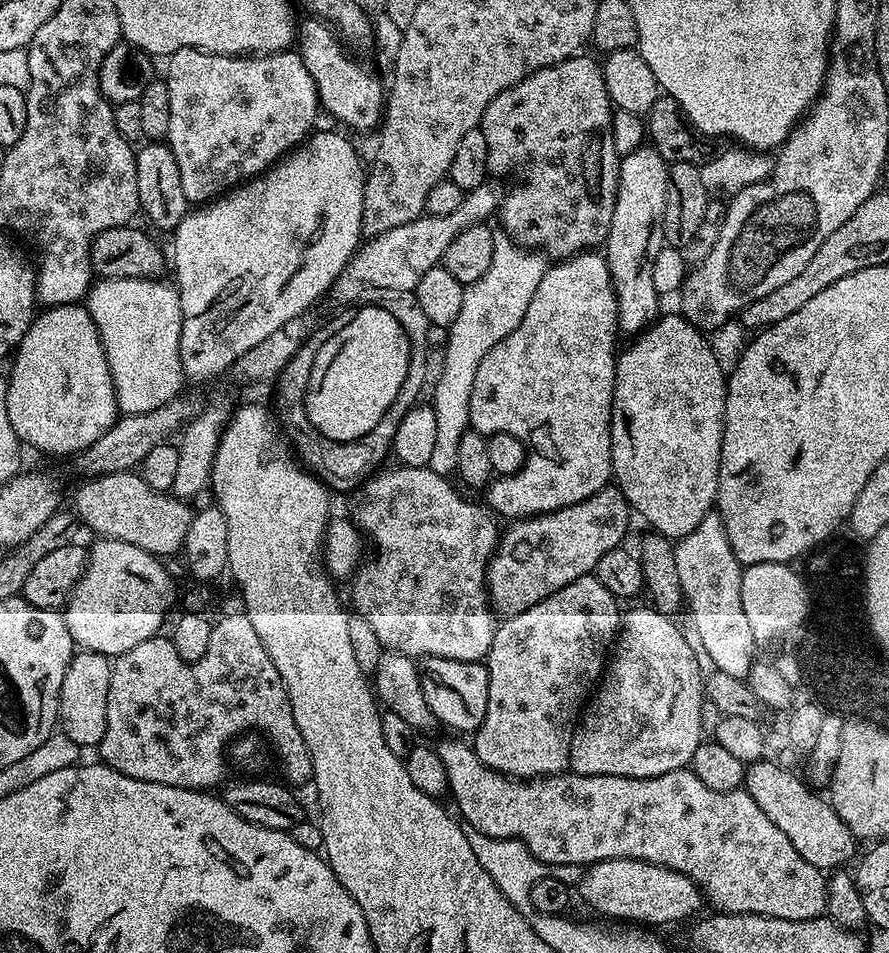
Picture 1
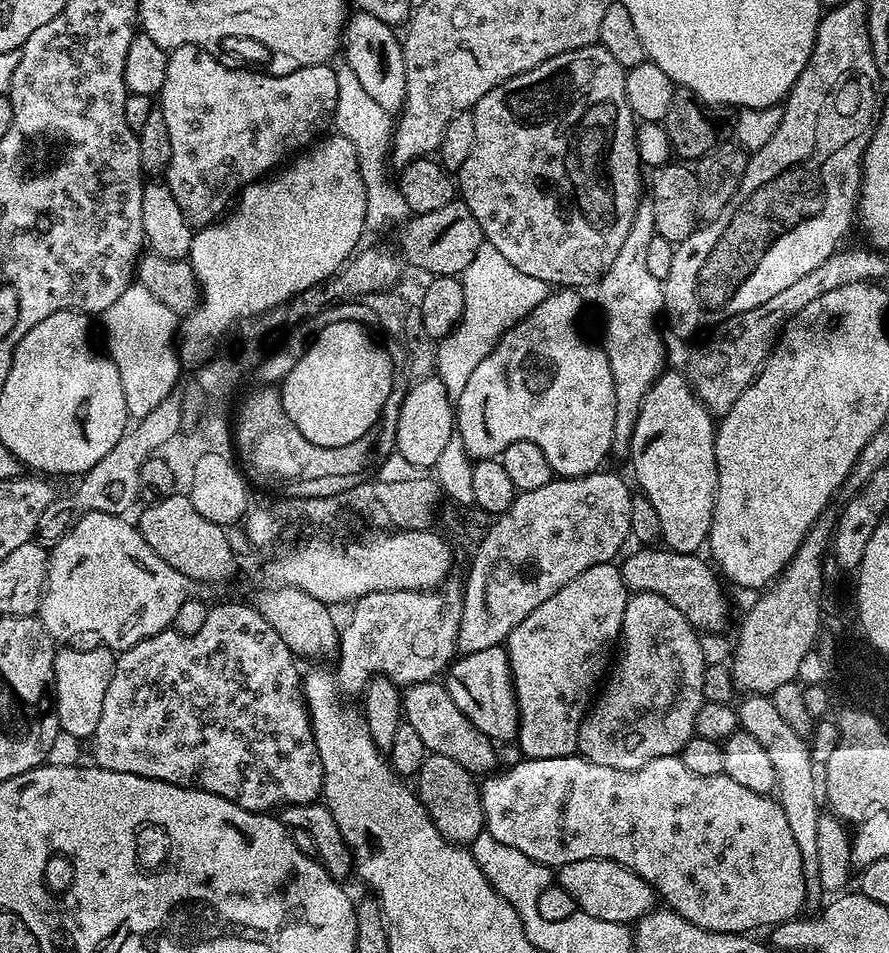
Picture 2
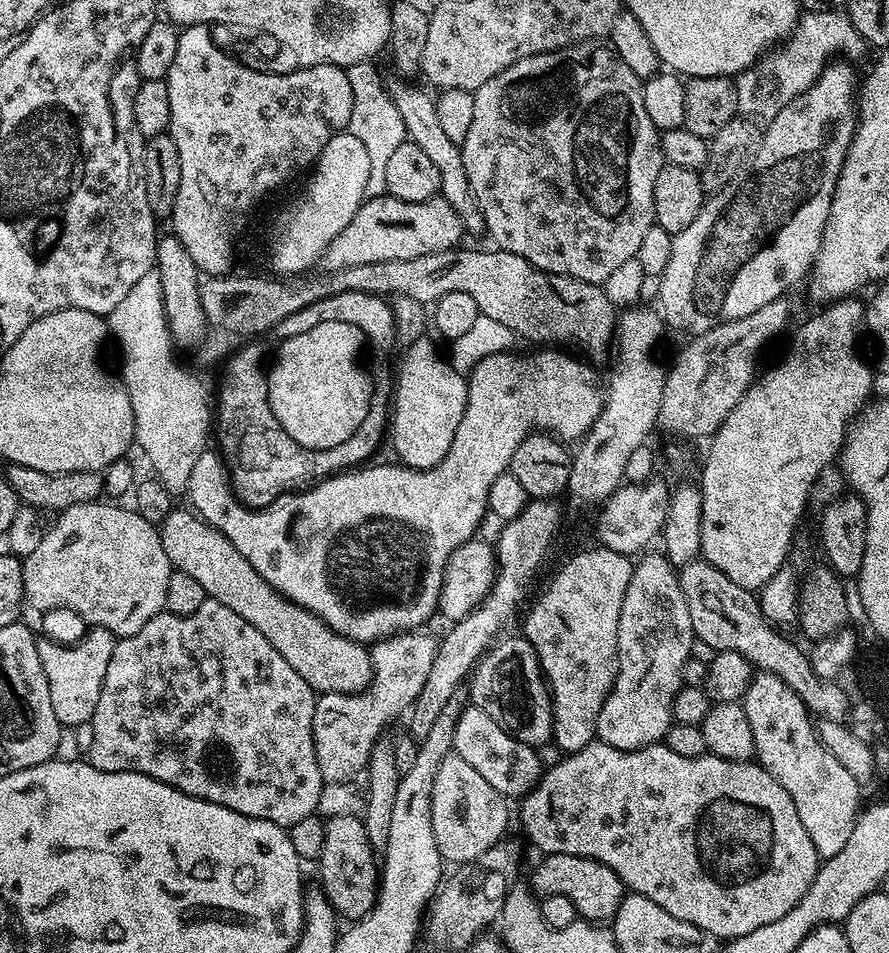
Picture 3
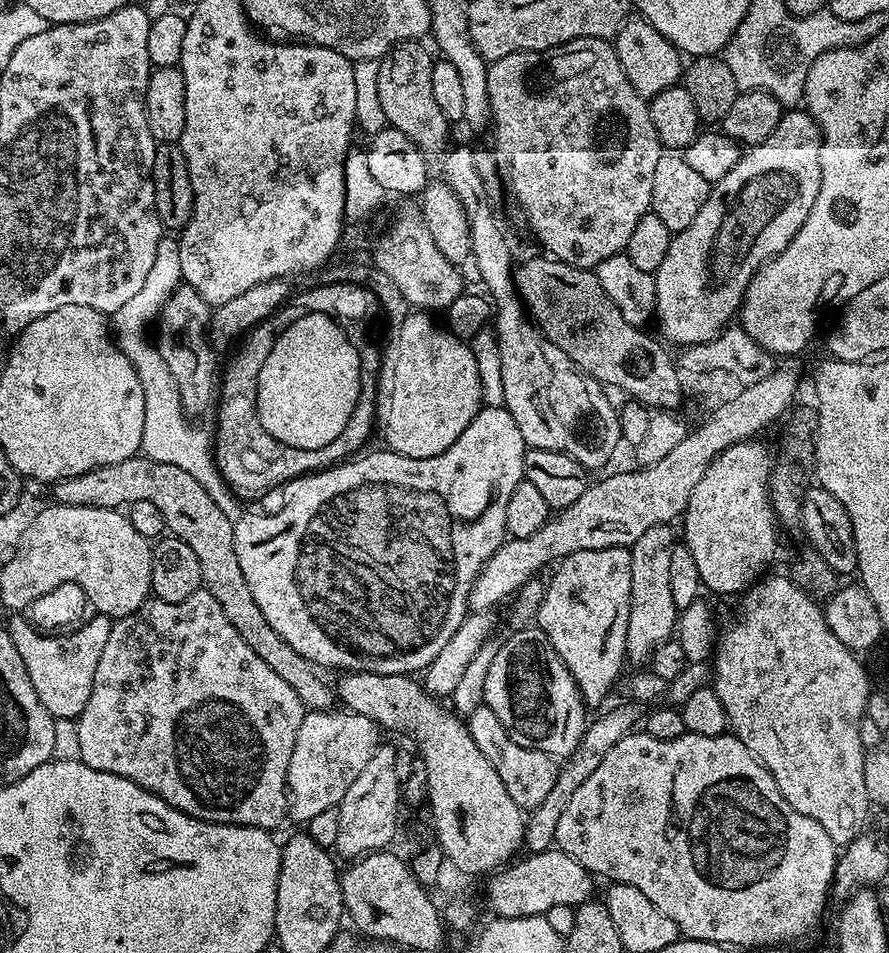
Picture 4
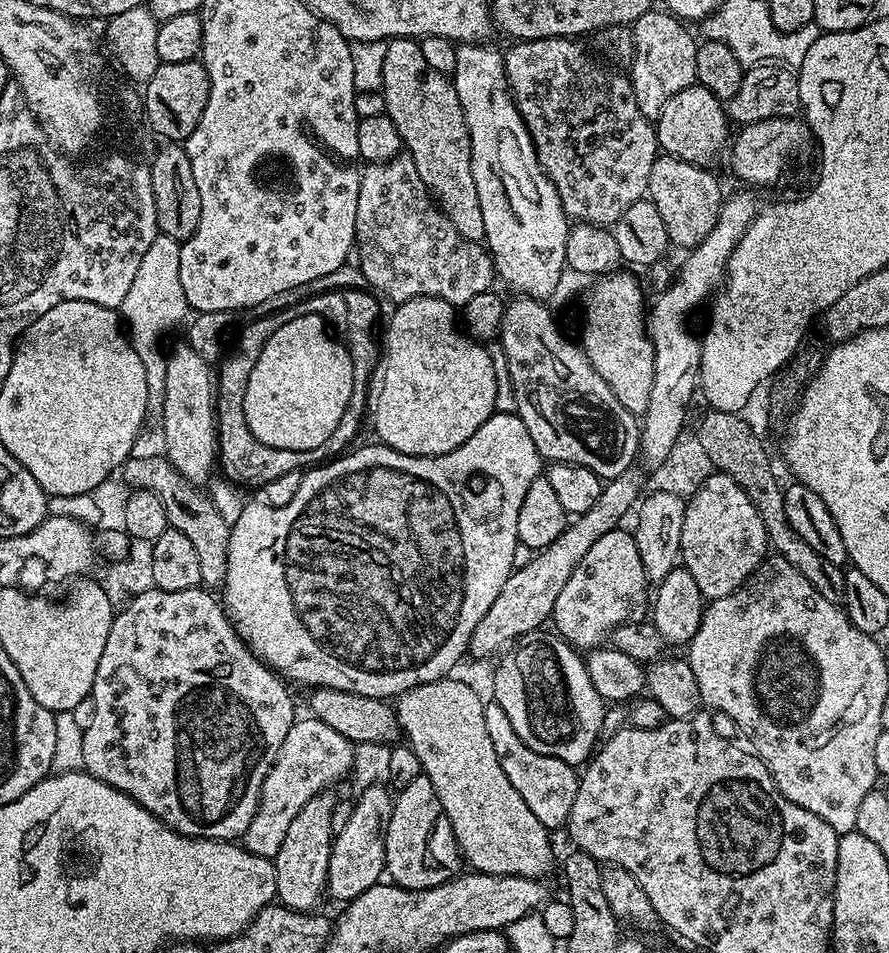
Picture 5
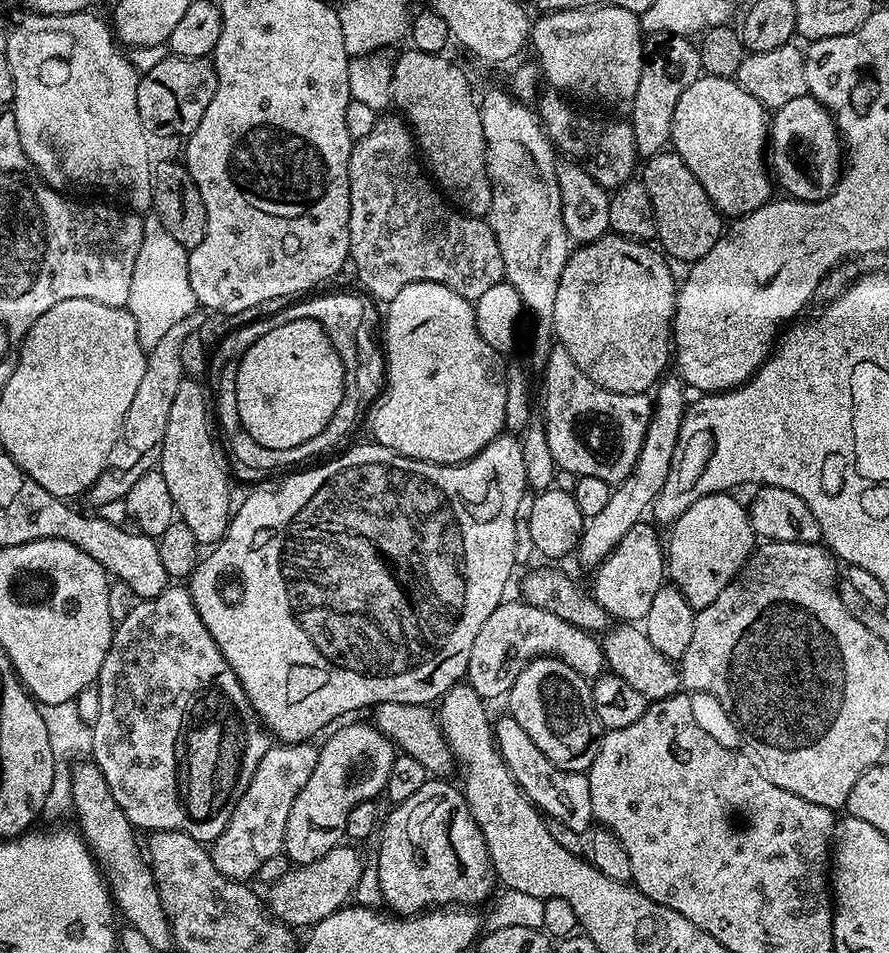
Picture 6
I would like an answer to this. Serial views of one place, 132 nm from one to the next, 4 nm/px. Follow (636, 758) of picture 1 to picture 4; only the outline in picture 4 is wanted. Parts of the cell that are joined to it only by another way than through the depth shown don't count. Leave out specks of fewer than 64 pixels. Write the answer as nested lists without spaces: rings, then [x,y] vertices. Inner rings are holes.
[[[666,524],[650,526],[638,542],[630,545],[630,622],[626,626],[626,660],[629,665],[644,666],[657,648],[673,639],[677,631],[678,610],[670,594],[670,554],[674,547],[673,529]],[[645,663],[645,664],[644,664]]]

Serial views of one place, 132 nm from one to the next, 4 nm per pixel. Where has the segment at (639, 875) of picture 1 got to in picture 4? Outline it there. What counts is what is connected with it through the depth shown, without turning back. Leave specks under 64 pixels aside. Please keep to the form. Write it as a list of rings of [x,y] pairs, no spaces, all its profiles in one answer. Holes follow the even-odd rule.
[[[553,846],[544,852],[534,852],[525,857],[525,860],[517,859],[501,867],[489,879],[493,880],[488,884],[488,904],[493,908],[496,916],[502,918],[543,916],[544,912],[553,906],[576,908],[577,905],[593,899],[594,877],[592,873],[587,872],[578,862],[574,862],[570,854]]]

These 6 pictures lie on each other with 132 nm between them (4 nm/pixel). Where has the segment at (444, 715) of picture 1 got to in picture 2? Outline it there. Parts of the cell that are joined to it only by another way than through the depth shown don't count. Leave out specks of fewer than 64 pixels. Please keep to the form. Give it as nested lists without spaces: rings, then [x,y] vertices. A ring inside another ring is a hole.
[[[504,646],[478,650],[453,659],[447,669],[446,687],[454,706],[494,742],[517,739],[520,731],[520,711],[516,705],[516,687],[512,684],[512,671],[508,665],[508,649]]]

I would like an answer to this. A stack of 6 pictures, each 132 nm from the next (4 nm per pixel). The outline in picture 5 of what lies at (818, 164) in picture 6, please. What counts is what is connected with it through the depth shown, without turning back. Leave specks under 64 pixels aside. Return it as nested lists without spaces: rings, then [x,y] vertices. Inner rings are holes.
[[[774,118],[773,120],[763,120],[757,124],[746,124],[739,129],[740,133],[733,135],[730,140],[730,147],[726,152],[728,164],[732,167],[732,172],[740,180],[745,180],[748,184],[776,184],[784,176],[784,171],[788,168],[788,163],[795,156],[800,156],[808,147],[813,147],[814,137],[805,121],[800,118]]]

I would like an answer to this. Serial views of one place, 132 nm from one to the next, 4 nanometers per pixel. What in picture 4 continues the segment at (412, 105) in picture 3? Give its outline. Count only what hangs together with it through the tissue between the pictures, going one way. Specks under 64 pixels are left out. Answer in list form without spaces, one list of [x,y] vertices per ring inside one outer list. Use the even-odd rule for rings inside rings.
[[[464,144],[451,148],[449,147],[439,157],[440,172],[444,175],[441,177],[443,183],[447,184],[448,189],[455,194],[460,208],[464,211],[464,217],[470,226],[474,269],[476,268],[477,274],[480,275],[481,282],[488,287],[486,292],[494,309],[494,331],[502,358],[503,407],[507,408],[514,422],[518,422],[518,430],[522,430],[522,438],[529,449],[554,450],[574,458],[583,468],[589,470],[600,468],[615,454],[616,447],[621,447],[622,444],[617,409],[615,407],[612,409],[605,385],[598,383],[593,376],[579,371],[576,365],[570,362],[570,358],[566,358],[566,353],[558,350],[558,346],[554,346],[554,342],[550,342],[550,338],[546,338],[526,315],[524,302],[516,288],[512,248],[508,245],[507,234],[500,229],[500,224],[496,221],[491,206],[488,205],[488,192],[484,189],[484,180],[480,177],[479,170],[476,169],[476,156]]]

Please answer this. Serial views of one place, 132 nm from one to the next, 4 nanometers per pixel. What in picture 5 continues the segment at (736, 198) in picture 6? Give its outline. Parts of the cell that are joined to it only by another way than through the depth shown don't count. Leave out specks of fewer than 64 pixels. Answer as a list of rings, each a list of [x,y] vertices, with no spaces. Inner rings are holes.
[[[694,83],[674,94],[674,98],[662,106],[662,114],[654,121],[656,143],[661,153],[688,160],[691,164],[712,166],[729,147],[728,124],[730,117],[722,101],[701,84]]]

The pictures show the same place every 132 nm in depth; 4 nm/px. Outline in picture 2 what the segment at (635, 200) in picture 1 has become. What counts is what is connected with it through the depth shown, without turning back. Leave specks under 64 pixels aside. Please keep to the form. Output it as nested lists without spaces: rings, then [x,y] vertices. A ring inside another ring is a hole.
[[[641,199],[638,210],[634,214],[634,222],[630,222],[630,234],[626,234],[626,242],[622,242],[621,249],[618,250],[617,257],[614,258],[614,262],[610,262],[610,266],[606,270],[606,274],[601,276],[598,283],[595,285],[594,291],[596,291],[596,304],[600,307],[600,340],[598,339],[599,347],[604,349],[606,358],[610,362],[610,374],[614,374],[614,434],[612,435],[613,449],[618,453],[629,451],[632,443],[632,435],[634,434],[634,422],[638,422],[638,410],[642,406],[642,398],[646,398],[646,394],[650,390],[650,386],[654,386],[654,382],[658,377],[666,371],[666,364],[664,364],[664,344],[660,341],[660,332],[656,329],[656,319],[661,319],[664,312],[664,286],[661,280],[654,278],[654,274],[650,274],[650,269],[646,267],[646,257],[650,255],[650,238],[657,236],[656,227],[654,226],[654,210],[652,209],[651,199]]]

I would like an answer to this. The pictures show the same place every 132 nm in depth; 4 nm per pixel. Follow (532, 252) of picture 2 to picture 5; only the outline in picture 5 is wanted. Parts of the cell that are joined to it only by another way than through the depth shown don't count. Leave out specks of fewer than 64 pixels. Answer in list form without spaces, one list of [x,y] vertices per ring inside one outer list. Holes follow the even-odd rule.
[[[566,36],[522,40],[504,52],[504,69],[508,87],[532,135],[540,165],[554,182],[565,214],[576,222],[615,226],[628,207],[645,199],[650,166],[654,166],[658,155],[656,130],[653,121],[638,110],[631,79],[620,73],[623,71],[595,64],[580,44],[583,43]]]

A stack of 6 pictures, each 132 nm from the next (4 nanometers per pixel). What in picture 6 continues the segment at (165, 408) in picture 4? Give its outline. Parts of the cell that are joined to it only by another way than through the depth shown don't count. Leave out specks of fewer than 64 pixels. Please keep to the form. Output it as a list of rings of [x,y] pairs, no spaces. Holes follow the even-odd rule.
[[[155,214],[144,216],[142,246],[134,261],[134,278],[130,278],[130,298],[126,307],[134,318],[134,326],[138,326],[138,342],[146,350],[152,348],[175,323],[197,311],[194,290],[190,290],[188,254],[189,249],[170,235]]]

